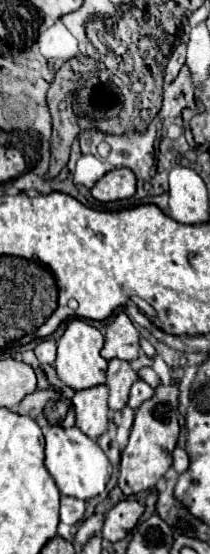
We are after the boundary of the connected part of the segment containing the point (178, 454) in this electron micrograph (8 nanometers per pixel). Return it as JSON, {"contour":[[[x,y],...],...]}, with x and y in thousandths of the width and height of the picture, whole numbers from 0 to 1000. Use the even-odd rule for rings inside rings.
{"contour":[[[852,805],[824,812],[824,845],[833,845],[852,856],[900,845],[900,823],[890,823],[890,816],[881,816],[871,809],[852,809]]]}

